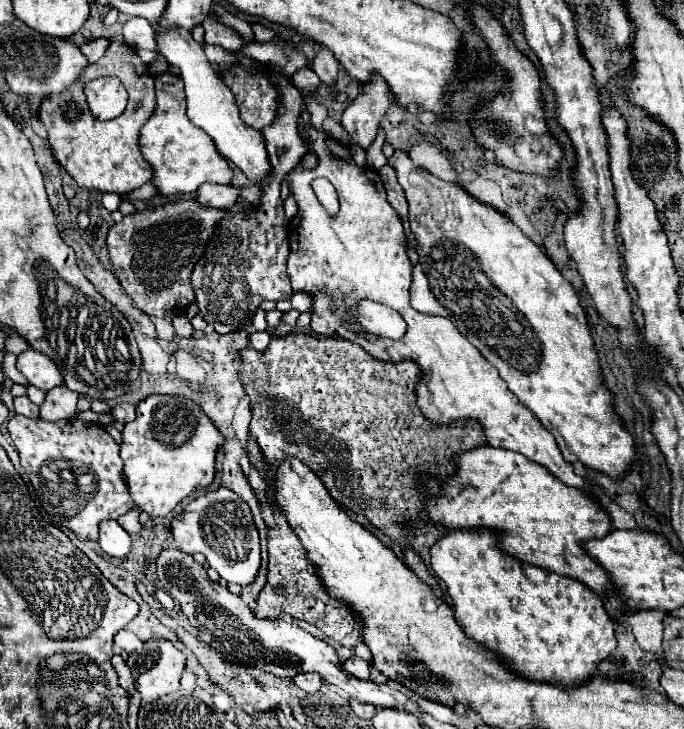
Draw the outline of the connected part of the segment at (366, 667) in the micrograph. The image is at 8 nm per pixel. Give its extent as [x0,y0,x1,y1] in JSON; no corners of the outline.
[344,656,370,680]

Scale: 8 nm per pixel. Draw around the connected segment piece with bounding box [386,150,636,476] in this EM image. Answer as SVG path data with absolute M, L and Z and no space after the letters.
M396 150L392 158L388 158L386 162L388 166L392 166L398 174L398 184L404 188L406 192L406 200L410 204L410 214L408 214L408 220L410 220L410 230L416 238L416 252L418 252L418 262L414 266L414 272L412 272L412 306L424 314L436 314L436 316L444 316L448 318L464 338L468 338L478 350L480 354L492 364L498 368L502 380L508 384L510 392L520 400L522 406L526 406L538 420L540 424L546 428L546 430L556 430L568 450L584 464L584 466L590 466L594 470L600 470L600 472L606 472L610 476L618 476L618 474L624 474L632 460L636 458L634 454L634 440L632 436L626 432L622 420L614 414L612 410L612 396L608 394L606 386L602 384L602 376L600 376L600 366L598 366L598 358L596 358L596 350L594 350L594 342L592 342L592 336L590 336L590 326L586 322L586 316L584 316L584 310L580 306L580 300L578 300L578 294L574 292L572 284L556 270L556 266L552 264L552 260L546 256L544 248L538 246L528 234L524 234L512 220L506 212L500 212L496 210L494 206L486 204L486 202L480 202L476 198L472 198L462 186L454 184L454 182L444 182L440 180L438 176L418 168L412 158L408 156L408 152L404 150Z

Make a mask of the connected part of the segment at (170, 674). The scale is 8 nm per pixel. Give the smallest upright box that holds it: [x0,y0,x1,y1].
[126,638,184,702]

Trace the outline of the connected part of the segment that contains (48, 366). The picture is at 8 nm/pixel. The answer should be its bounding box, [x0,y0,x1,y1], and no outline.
[16,350,62,392]

